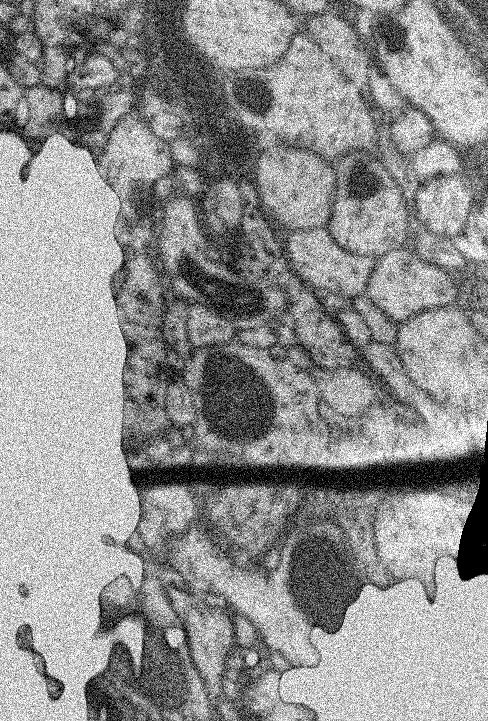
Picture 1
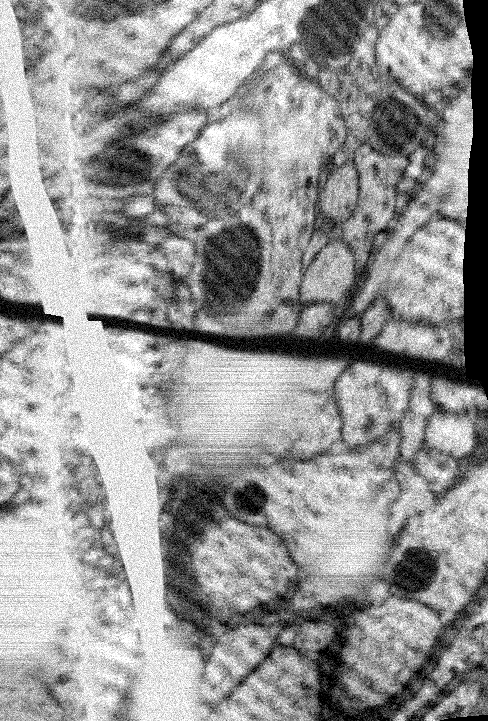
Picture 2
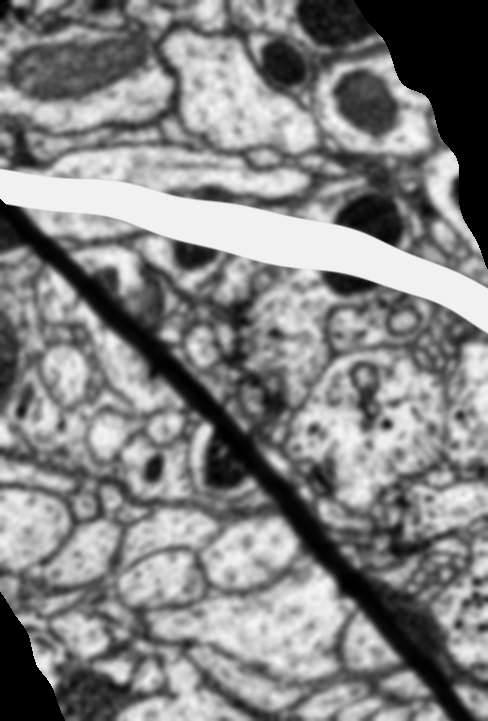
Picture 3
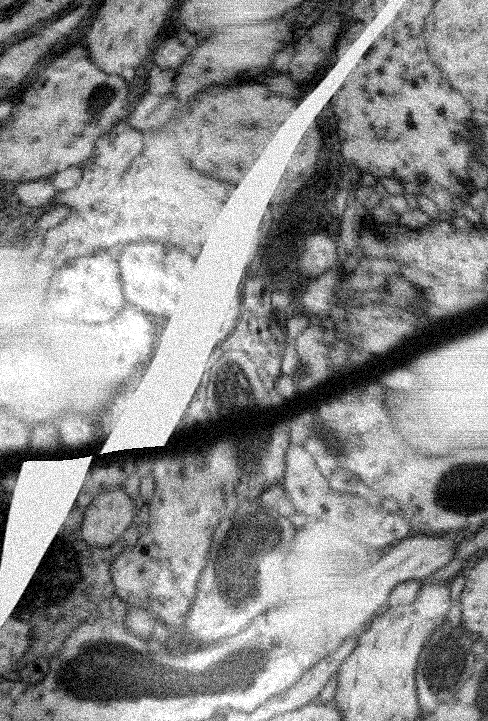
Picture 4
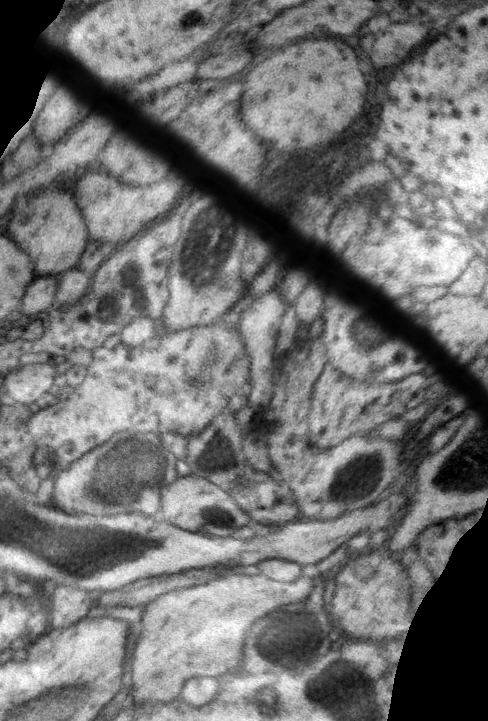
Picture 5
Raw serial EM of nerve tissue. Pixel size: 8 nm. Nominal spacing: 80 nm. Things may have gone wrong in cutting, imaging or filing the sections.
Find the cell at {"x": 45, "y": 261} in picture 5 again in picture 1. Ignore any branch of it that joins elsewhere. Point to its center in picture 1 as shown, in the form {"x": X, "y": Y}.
{"x": 401, "y": 285}

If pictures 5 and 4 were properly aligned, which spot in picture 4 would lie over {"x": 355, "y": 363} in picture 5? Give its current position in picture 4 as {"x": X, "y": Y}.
{"x": 400, "y": 379}

